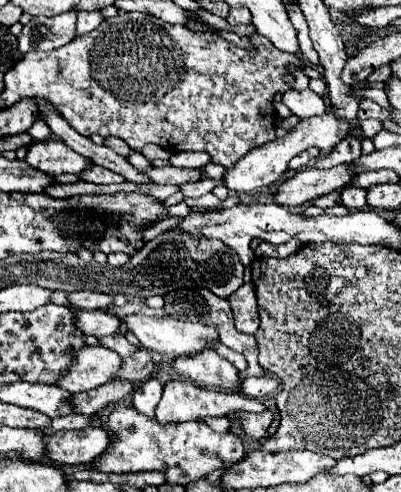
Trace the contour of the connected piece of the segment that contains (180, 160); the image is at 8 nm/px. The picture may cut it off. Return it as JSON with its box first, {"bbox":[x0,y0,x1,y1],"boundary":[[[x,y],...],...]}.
{"bbox":[169,152,211,168],"boundary":[[[175,152],[171,154],[169,162],[181,168],[201,168],[211,162],[211,156],[207,152]]]}

